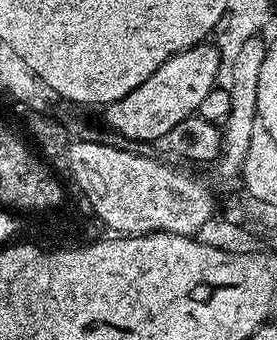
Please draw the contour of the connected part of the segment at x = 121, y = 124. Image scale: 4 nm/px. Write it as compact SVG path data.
M200 43L189 47L183 53L175 53L165 63L161 63L161 67L157 71L153 71L153 75L149 75L149 79L145 79L145 83L141 83L141 87L133 87L133 91L129 91L129 95L125 95L120 101L111 102L102 110L108 127L113 132L120 133L127 140L124 142L127 143L133 143L129 141L162 142L169 135L169 131L173 131L173 127L177 127L177 123L181 123L181 119L196 116L201 103L205 100L205 95L209 95L209 91L216 88L221 68L220 51L218 44L211 46L211 43Z

